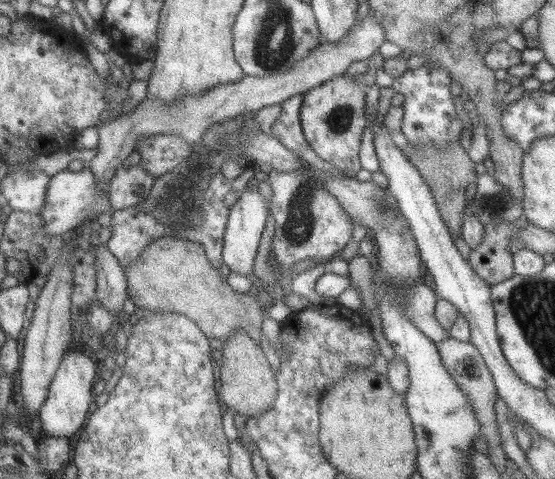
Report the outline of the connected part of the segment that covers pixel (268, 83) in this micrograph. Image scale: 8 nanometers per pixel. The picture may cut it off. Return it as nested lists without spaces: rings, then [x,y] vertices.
[[[369,16],[357,18],[346,36],[336,43],[321,41],[314,50],[310,50],[304,59],[297,61],[290,69],[280,75],[254,77],[243,75],[236,83],[215,85],[198,95],[185,95],[171,103],[161,103],[155,97],[145,97],[133,111],[118,115],[104,123],[96,124],[98,128],[97,153],[89,160],[88,168],[97,189],[107,189],[121,161],[135,149],[135,143],[147,135],[170,132],[179,135],[188,143],[199,142],[200,136],[211,123],[227,120],[245,109],[248,113],[257,112],[263,107],[282,103],[289,97],[304,94],[325,81],[330,81],[345,73],[352,62],[366,60],[376,53],[385,41],[383,29]]]

